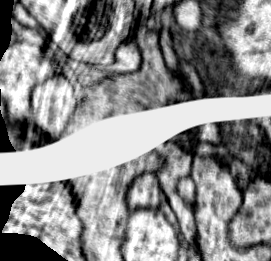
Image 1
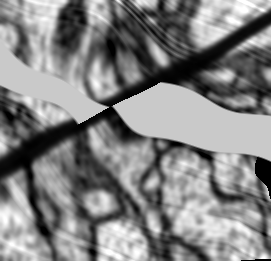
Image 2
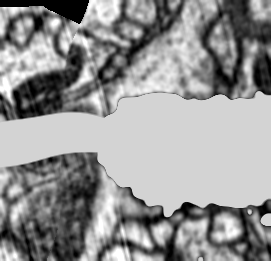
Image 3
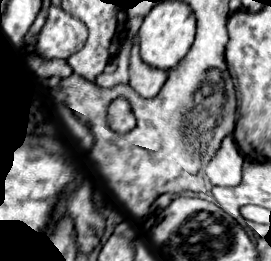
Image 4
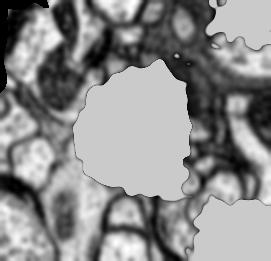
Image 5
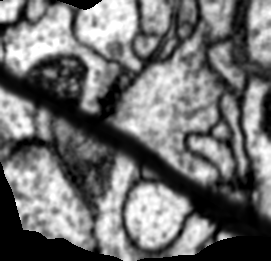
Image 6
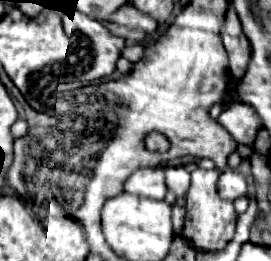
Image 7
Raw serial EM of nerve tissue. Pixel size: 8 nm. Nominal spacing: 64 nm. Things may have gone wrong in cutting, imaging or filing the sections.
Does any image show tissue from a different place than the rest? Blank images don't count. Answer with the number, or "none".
none

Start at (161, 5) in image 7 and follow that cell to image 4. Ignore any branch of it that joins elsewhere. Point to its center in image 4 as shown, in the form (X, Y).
(114, 259)

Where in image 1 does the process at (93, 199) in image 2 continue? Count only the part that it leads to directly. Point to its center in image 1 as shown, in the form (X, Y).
(147, 190)

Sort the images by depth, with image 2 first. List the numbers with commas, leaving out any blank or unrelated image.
2, 1, 5, 4, 6, 3, 7

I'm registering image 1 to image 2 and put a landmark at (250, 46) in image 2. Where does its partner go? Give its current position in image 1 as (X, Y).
(268, 84)

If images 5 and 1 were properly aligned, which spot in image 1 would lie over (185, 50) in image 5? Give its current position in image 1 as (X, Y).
(223, 35)

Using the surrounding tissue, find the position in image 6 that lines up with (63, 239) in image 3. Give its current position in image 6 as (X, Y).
(92, 175)

